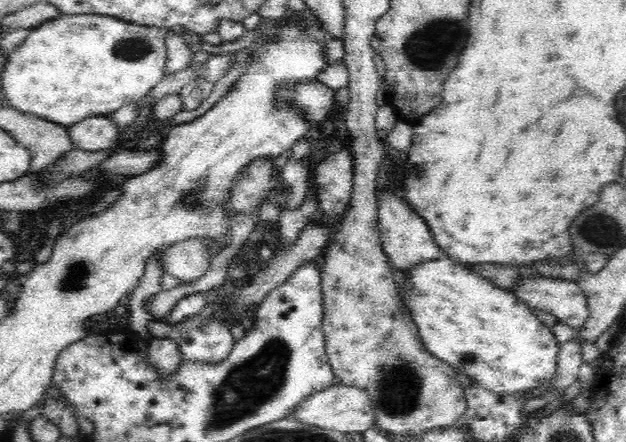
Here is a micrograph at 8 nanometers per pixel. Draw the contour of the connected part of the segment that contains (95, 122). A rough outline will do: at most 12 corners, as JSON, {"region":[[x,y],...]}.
{"region":[[92,116],[68,127],[75,149],[114,149],[116,123]]}

